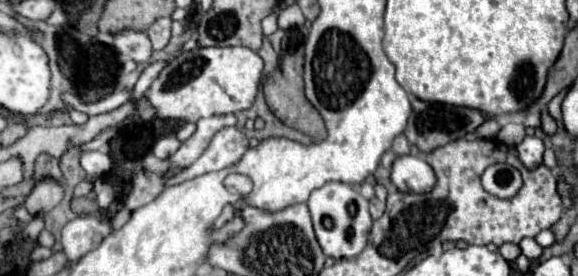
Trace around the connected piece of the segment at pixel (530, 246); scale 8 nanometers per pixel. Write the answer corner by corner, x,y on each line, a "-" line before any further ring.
523,238
523,240
519,242
519,246
521,246
521,252
523,252
529,260
537,260
537,258
541,256
541,252
543,252
543,248
541,248
533,238

